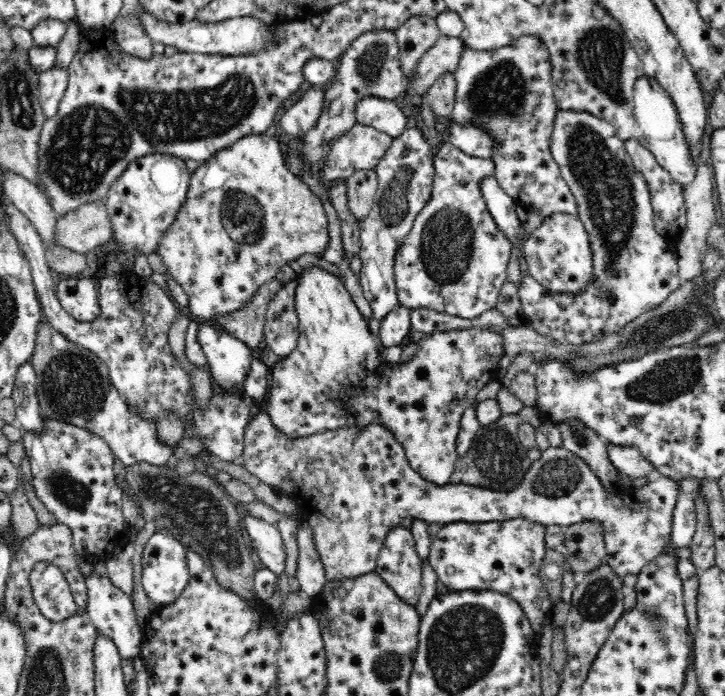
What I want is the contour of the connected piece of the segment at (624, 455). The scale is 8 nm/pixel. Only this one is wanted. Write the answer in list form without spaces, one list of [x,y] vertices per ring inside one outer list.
[[[607,444],[607,449],[612,464],[630,478],[649,477],[655,471],[652,463],[648,463],[634,447]]]

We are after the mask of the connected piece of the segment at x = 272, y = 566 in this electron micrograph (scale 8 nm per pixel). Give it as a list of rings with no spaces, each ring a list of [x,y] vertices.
[[[246,513],[243,526],[252,550],[256,550],[260,562],[277,575],[284,572],[287,554],[283,538],[276,526]]]

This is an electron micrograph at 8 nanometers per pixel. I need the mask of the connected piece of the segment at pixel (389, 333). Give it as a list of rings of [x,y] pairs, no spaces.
[[[398,305],[380,322],[382,347],[400,346],[408,341],[411,332],[410,309]]]

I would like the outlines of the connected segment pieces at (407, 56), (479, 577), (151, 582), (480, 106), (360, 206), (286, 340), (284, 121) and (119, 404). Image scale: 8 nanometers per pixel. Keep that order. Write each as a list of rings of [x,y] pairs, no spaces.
[[[410,17],[402,26],[395,30],[395,35],[400,47],[400,62],[405,78],[412,76],[410,73],[416,62],[431,50],[441,37],[437,20],[430,17]]]
[[[522,518],[485,523],[452,522],[443,525],[436,534],[436,538],[431,540],[428,559],[438,580],[447,586],[449,591],[495,590],[509,594],[524,609],[532,623],[533,630],[539,637],[542,635],[540,626],[549,624],[552,616],[552,605],[548,601],[548,591],[538,576],[540,564],[542,564],[546,552],[544,534],[544,525]]]
[[[156,532],[144,544],[141,560],[141,583],[150,600],[160,606],[172,604],[188,584],[187,550],[178,540],[168,534]]]
[[[524,34],[512,40],[508,46],[493,50],[475,50],[464,48],[454,72],[457,82],[455,100],[449,120],[458,124],[475,122],[491,130],[499,140],[499,147],[493,156],[494,176],[500,188],[511,196],[518,205],[530,212],[537,210],[542,216],[554,213],[577,215],[577,204],[566,181],[560,174],[559,166],[551,154],[551,136],[554,121],[559,111],[552,82],[552,57],[537,36]]]
[[[375,169],[359,170],[346,180],[346,204],[358,222],[370,212],[377,184]]]
[[[296,279],[282,285],[282,289],[270,301],[265,317],[265,341],[278,354],[287,357],[298,342],[298,318],[294,309]]]
[[[308,89],[291,106],[280,114],[279,125],[290,136],[305,136],[306,132],[316,126],[324,106],[324,93]]]
[[[112,382],[109,396],[104,400],[102,408],[90,418],[90,422],[87,422],[86,427],[103,438],[114,456],[126,466],[135,465],[136,462],[149,462],[150,465],[158,466],[168,464],[169,461],[173,462],[177,445],[162,442],[158,438],[157,421],[153,418],[144,418],[141,412],[137,412],[135,406],[131,406],[120,396],[118,390],[112,386]]]

